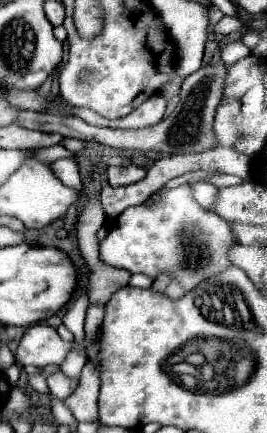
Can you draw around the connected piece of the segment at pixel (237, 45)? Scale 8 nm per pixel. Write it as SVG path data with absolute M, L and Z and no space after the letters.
M235 40L235 42L231 42L231 44L225 46L221 58L223 58L223 62L225 62L227 66L233 66L233 64L239 62L241 58L245 58L247 54L251 54L251 50L249 50L241 40Z

